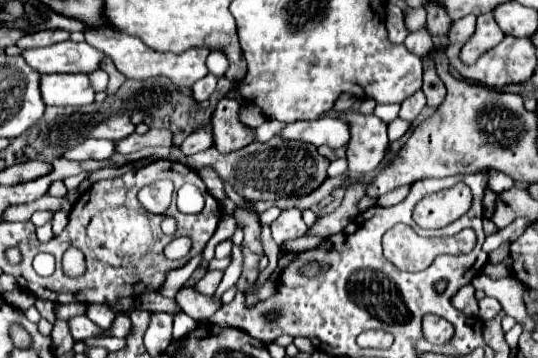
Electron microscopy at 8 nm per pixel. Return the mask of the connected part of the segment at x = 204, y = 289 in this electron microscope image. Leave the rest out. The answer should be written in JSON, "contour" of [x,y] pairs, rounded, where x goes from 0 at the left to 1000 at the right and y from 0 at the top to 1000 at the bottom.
{"contour":[[[385,760],[381,777],[362,793],[364,810],[377,827],[392,827],[400,816],[400,804],[407,799],[411,771],[414,771],[414,760]]]}

